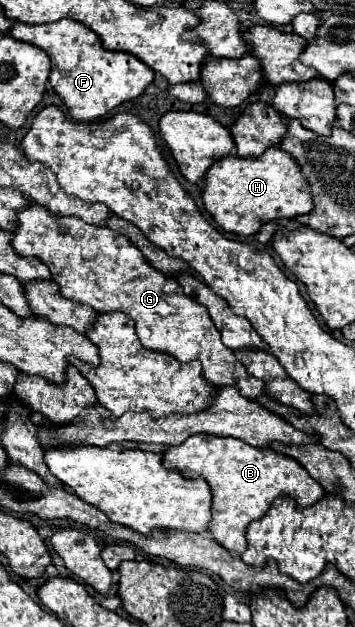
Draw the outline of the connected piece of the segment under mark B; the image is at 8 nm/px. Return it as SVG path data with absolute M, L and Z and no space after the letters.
M191 435L185 443L169 447L163 453L165 467L177 467L185 477L203 477L213 491L213 519L209 523L209 533L227 551L241 555L247 547L247 527L251 521L261 519L277 497L295 499L297 507L311 507L321 497L325 489L295 461L271 449L249 447L241 439L219 437L219 435Z

